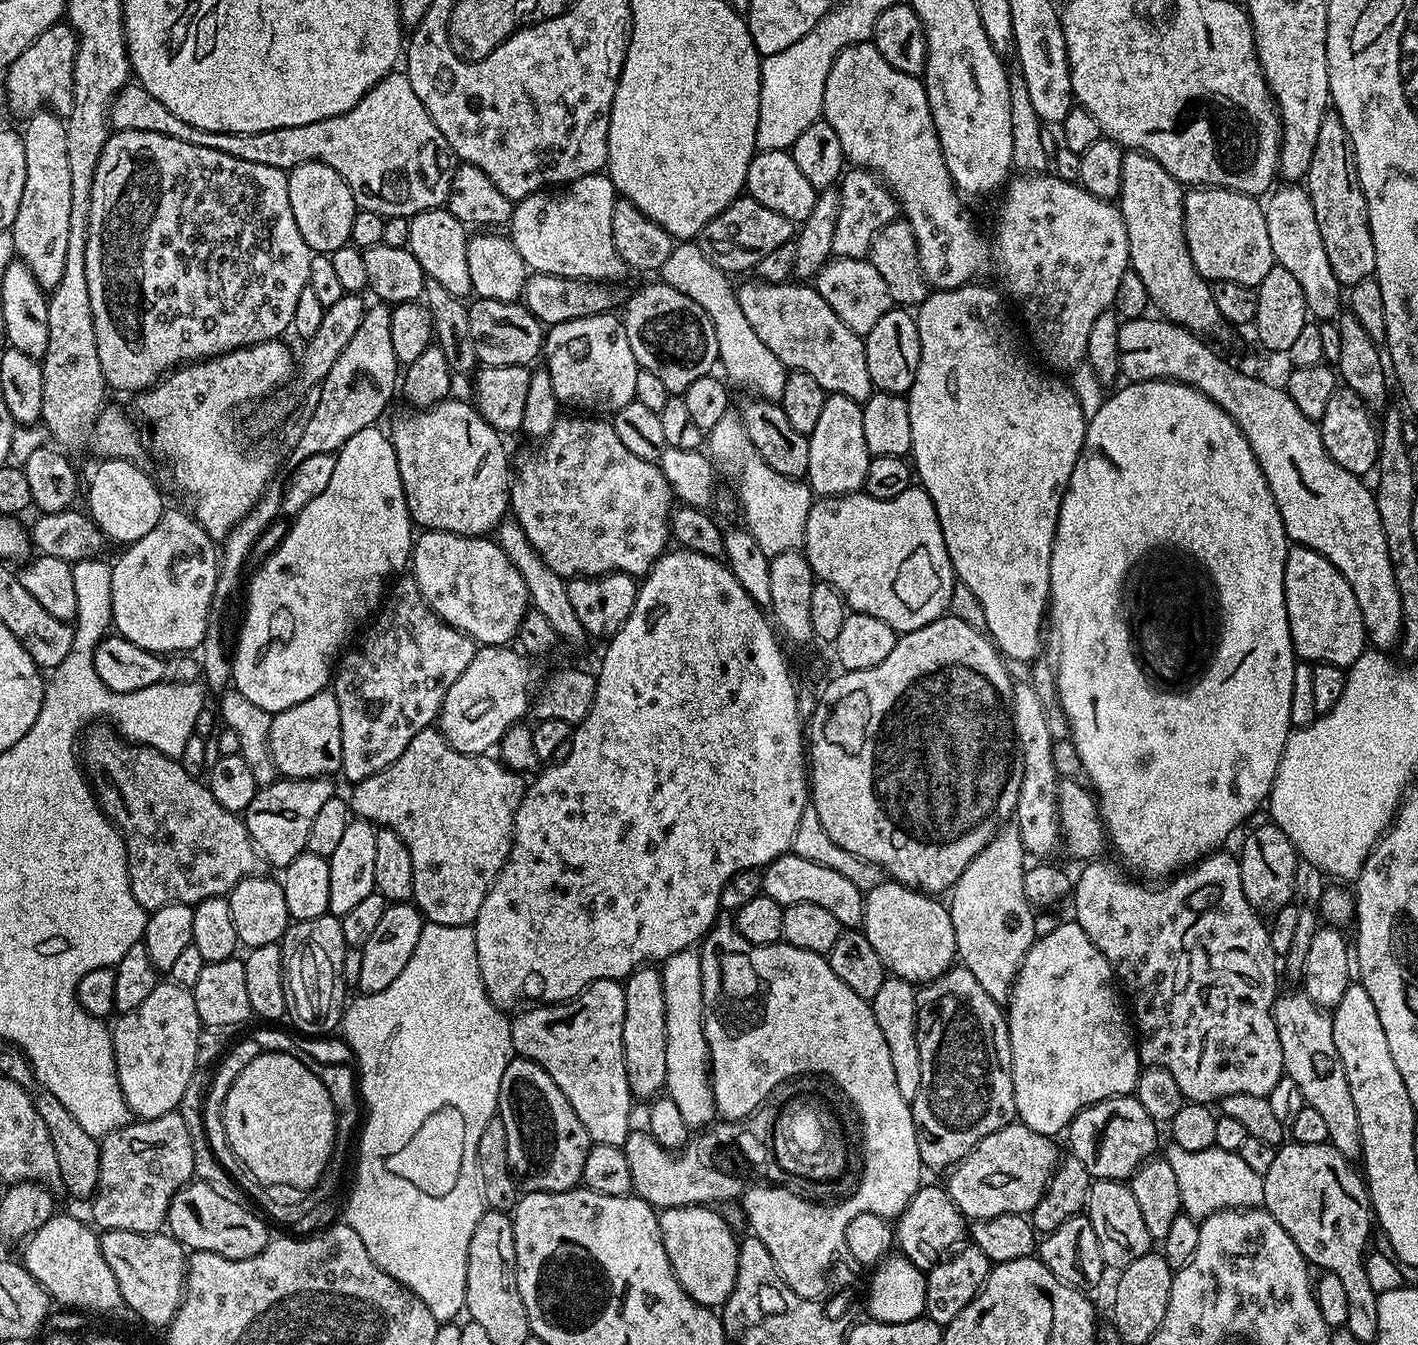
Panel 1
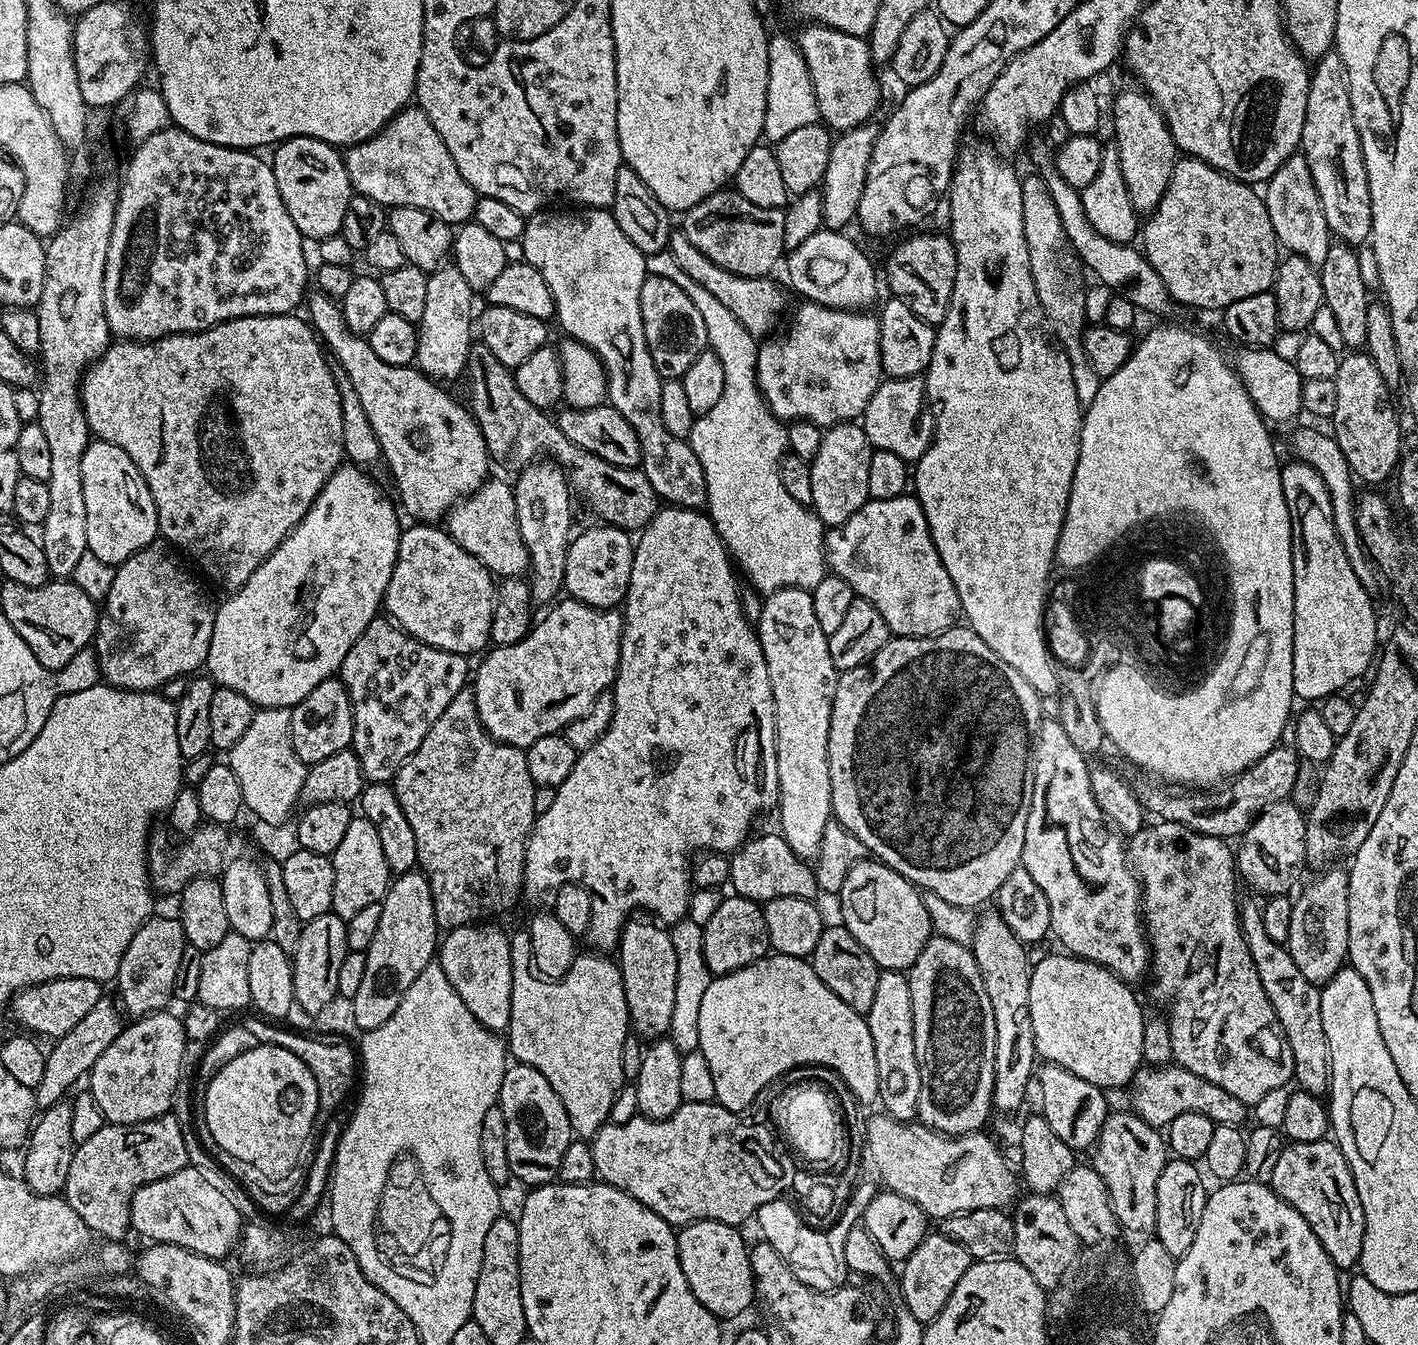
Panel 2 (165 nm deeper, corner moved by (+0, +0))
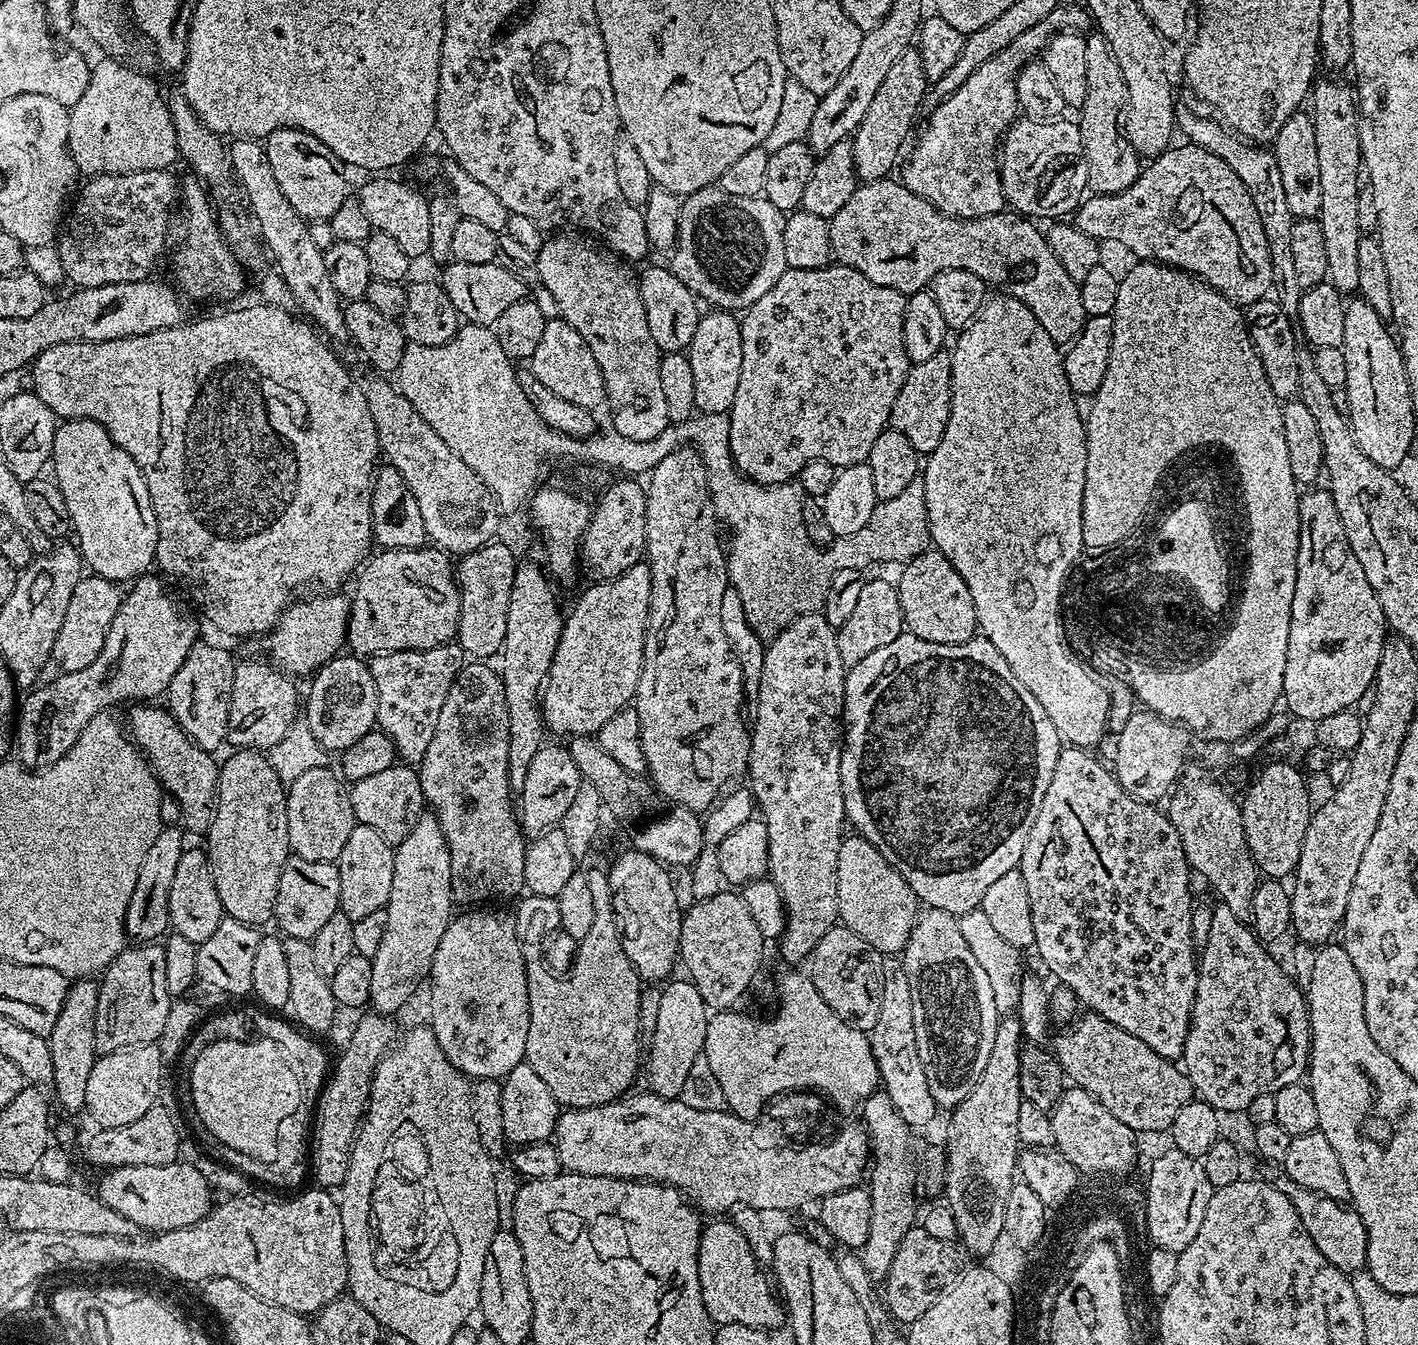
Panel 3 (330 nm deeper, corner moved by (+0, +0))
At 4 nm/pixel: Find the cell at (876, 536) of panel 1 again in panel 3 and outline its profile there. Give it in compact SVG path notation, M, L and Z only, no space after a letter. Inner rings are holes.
M940 552L922 553L912 576L898 580L898 587L904 626L911 635L939 644L961 644L977 635L976 611L970 590L966 590L966 582L962 582L958 570L954 570Z

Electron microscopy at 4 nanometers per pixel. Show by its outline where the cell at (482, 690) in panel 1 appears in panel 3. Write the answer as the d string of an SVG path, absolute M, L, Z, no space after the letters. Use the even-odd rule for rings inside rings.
M647 563L630 566L626 574L613 580L589 583L589 588L576 600L572 613L564 616L564 629L554 650L552 665L542 689L542 719L547 731L565 732L565 737L592 736L606 721L614 718L618 710L635 701L638 678L644 661L644 635L648 625L650 606L650 572Z

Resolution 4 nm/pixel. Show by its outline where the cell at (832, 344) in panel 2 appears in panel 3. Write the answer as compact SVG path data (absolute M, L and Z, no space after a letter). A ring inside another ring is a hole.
M832 262L814 270L787 268L782 278L778 278L778 282L774 282L774 286L770 286L770 290L766 290L766 294L758 298L758 302L748 307L740 320L742 375L738 377L738 391L734 393L732 409L726 413L732 463L740 475L747 476L755 484L787 484L799 477L802 466L806 466L808 462L821 460L831 468L839 470L867 461L870 446L874 446L878 434L882 434L889 427L894 398L898 398L898 390L902 390L902 382L910 367L906 348L902 342L905 299L905 293L870 282L870 278L866 278L866 274L862 274L857 268Z

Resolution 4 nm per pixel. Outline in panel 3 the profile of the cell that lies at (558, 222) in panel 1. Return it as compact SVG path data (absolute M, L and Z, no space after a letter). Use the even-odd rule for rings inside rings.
M572 234L553 236L556 236L553 240L552 237L545 239L536 253L538 278L550 290L554 302L558 302L559 319L582 334L582 342L590 346L590 354L598 362L604 379L606 408L612 411L611 427L634 442L660 440L670 428L662 382L658 382L662 353L646 326L646 310L642 310L637 277L611 251L599 252L575 240L580 238Z

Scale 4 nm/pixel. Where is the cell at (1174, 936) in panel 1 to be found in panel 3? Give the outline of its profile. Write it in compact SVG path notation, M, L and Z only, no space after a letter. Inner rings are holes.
M1223 906L1213 907L1213 925L1210 928L1209 942L1204 952L1198 956L1198 971L1196 974L1196 1001L1192 1007L1190 1026L1184 1043L1182 1067L1188 1073L1188 1081L1192 1084L1192 1091L1199 1099L1205 1100L1211 1108L1221 1114L1227 1112L1243 1113L1258 1098L1258 1094L1275 1094L1282 1090L1282 1086L1301 1083L1302 1077L1308 1070L1308 1058L1312 1047L1312 1027L1308 1021L1308 1002L1301 985L1291 975L1284 973L1284 968L1271 956L1269 949L1261 944L1260 939L1253 934L1251 927L1240 920L1230 910Z

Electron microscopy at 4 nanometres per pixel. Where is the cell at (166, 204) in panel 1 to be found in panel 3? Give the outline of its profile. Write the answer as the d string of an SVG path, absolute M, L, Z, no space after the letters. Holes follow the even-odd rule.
M199 183L196 184L188 184L185 188L183 185L182 188L182 208L184 204L188 211L188 233L180 249L172 256L171 279L189 301L232 300L244 288L244 272L240 269L242 264L235 253L228 249L227 241L220 234L209 193Z

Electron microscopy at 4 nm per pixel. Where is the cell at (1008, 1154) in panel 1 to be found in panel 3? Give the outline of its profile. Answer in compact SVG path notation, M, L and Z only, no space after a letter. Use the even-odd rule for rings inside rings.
M645 1094L645 1096L625 1095L623 1098L614 1100L610 1104L602 1106L590 1106L589 1108L569 1108L561 1111L556 1120L556 1129L553 1130L550 1140L554 1145L556 1161L560 1163L564 1172L573 1172L579 1176L609 1176L615 1180L647 1180L653 1184L667 1184L669 1188L676 1188L685 1200L691 1202L701 1213L716 1212L712 1214L728 1214L737 1206L742 1208L757 1208L762 1214L768 1212L788 1212L791 1208L800 1208L803 1204L819 1201L830 1194L838 1194L842 1190L850 1190L857 1187L865 1179L866 1169L870 1164L870 1141L867 1131L859 1123L844 1128L837 1134L836 1140L829 1144L808 1144L805 1148L795 1148L780 1132L775 1132L768 1124L753 1122L738 1118L727 1110L714 1112L710 1110L694 1110L684 1106L679 1098L667 1100L661 1096Z

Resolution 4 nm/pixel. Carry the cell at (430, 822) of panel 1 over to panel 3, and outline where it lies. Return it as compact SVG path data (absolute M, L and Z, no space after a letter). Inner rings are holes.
M468 662L464 669L456 675L450 686L450 694L446 694L446 702L442 702L442 710L438 714L438 726L434 726L434 738L430 738L430 747L421 758L418 765L420 785L424 795L424 803L435 816L438 826L442 828L442 834L446 838L446 846L450 850L450 882L452 883L452 899L460 906L484 906L487 900L512 900L525 891L523 880L523 860L526 847L526 837L520 827L514 804L508 801L510 789L508 786L508 750L510 740L508 738L508 711L506 710L506 698L504 697L504 683L499 671L491 668L488 662Z

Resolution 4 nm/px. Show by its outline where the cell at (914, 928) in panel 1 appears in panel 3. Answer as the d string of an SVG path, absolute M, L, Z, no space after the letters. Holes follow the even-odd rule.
M855 834L848 835L840 841L836 867L839 923L854 930L854 934L862 937L877 953L903 953L918 915L914 890L910 890L906 878L902 878L902 874L898 874L898 870L870 846L870 842Z

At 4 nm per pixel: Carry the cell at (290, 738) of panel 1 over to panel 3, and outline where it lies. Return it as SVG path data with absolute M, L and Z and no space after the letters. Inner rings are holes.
M337 654L311 677L308 701L303 701L302 716L314 738L329 754L343 754L362 734L377 727L378 692L367 663L355 654Z

